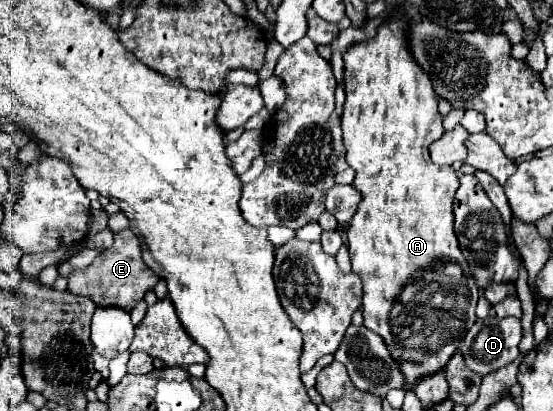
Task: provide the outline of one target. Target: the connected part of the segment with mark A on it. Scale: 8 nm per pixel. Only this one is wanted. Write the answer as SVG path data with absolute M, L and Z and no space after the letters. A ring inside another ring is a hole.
M394 19L384 23L378 29L378 35L370 41L362 41L352 45L344 53L346 73L344 73L344 115L342 115L342 131L344 131L344 147L346 161L356 171L352 187L360 191L362 201L358 203L358 211L350 221L346 231L348 251L352 271L362 279L362 313L364 327L378 333L386 347L392 353L392 359L402 369L406 377L406 389L412 389L414 381L434 375L446 367L446 361L456 353L462 337L466 337L470 325L474 325L476 315L476 299L468 299L466 295L446 297L446 303L440 303L438 311L428 311L424 319L416 317L412 305L398 305L398 293L402 293L404 285L418 279L420 271L432 269L438 263L458 263L462 265L464 275L468 275L466 261L458 247L458 239L454 235L454 217L452 217L452 201L458 189L458 177L448 165L434 165L428 153L428 145L442 137L442 115L438 113L436 93L430 85L428 73L420 65L414 63L408 47L406 47L406 19ZM434 333L440 337L440 349L430 349L430 337Z

